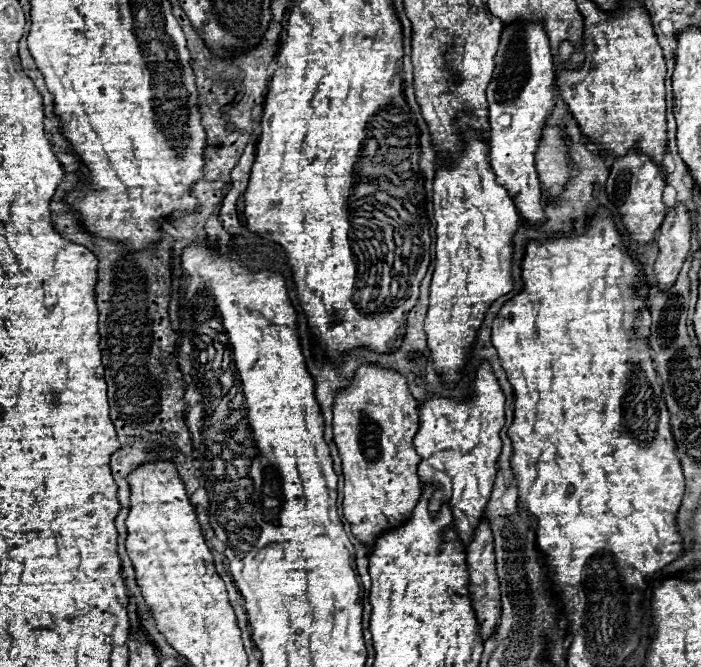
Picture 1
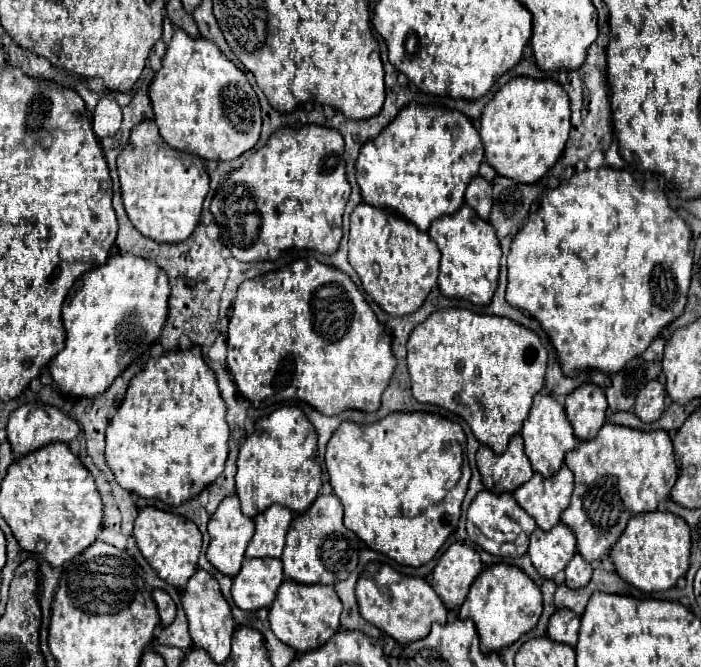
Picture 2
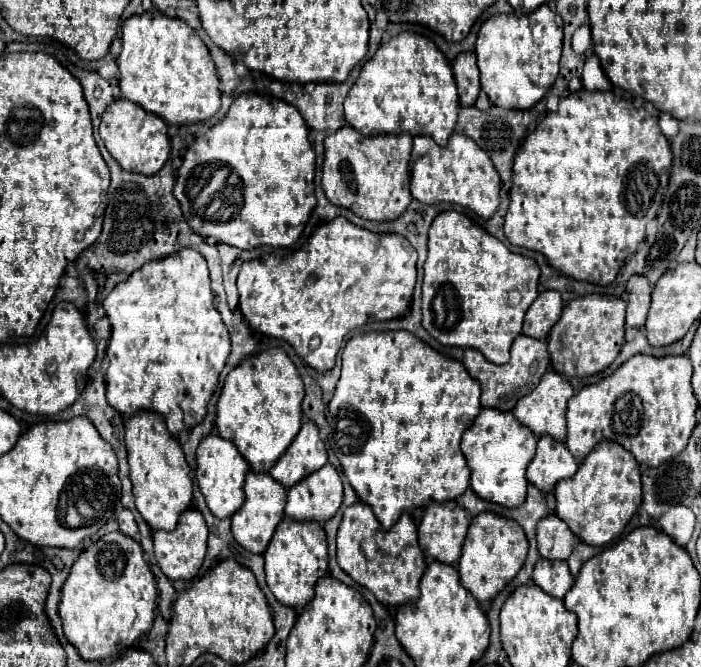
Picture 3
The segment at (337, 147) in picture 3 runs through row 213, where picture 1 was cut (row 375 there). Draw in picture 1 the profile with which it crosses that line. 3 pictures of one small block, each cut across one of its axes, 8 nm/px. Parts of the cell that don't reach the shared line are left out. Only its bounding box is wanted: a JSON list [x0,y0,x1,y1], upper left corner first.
[334,364,422,550]

